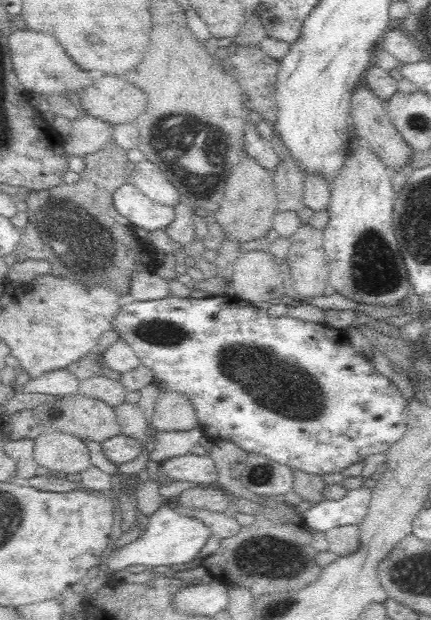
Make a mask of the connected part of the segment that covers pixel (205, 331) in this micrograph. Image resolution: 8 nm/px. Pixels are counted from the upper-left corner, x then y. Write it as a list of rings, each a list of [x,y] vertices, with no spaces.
[[[168,294],[159,300],[134,301],[133,304],[123,306],[115,316],[114,328],[119,331],[121,340],[129,343],[135,351],[141,365],[146,365],[153,374],[153,383],[158,384],[161,391],[175,391],[183,393],[191,406],[195,409],[197,424],[203,429],[204,442],[209,444],[219,441],[229,441],[239,445],[249,456],[261,455],[278,464],[288,466],[291,470],[297,469],[307,474],[328,475],[345,470],[351,464],[365,461],[369,456],[387,454],[391,445],[399,440],[408,423],[408,400],[403,393],[386,376],[383,376],[372,364],[368,354],[359,352],[351,344],[346,331],[324,324],[303,322],[297,318],[281,316],[273,318],[267,310],[261,310],[254,304],[243,303],[235,295],[207,296],[207,298],[177,297]]]

